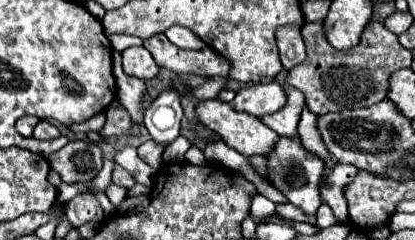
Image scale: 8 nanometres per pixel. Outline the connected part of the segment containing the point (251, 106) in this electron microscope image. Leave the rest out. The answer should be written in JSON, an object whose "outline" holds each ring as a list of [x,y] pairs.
{"outline":[[[273,80],[267,84],[251,84],[251,86],[241,88],[231,104],[239,112],[247,112],[253,116],[265,116],[265,114],[279,112],[287,104],[287,94]]]}

